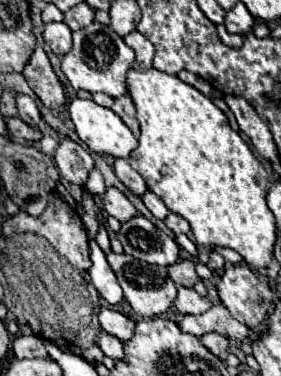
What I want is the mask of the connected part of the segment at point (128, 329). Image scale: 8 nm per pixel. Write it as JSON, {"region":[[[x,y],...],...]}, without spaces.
{"region":[[[100,309],[100,325],[102,331],[118,337],[120,341],[128,341],[134,335],[136,323],[132,319],[128,319],[126,315],[114,311],[114,309]]]}

